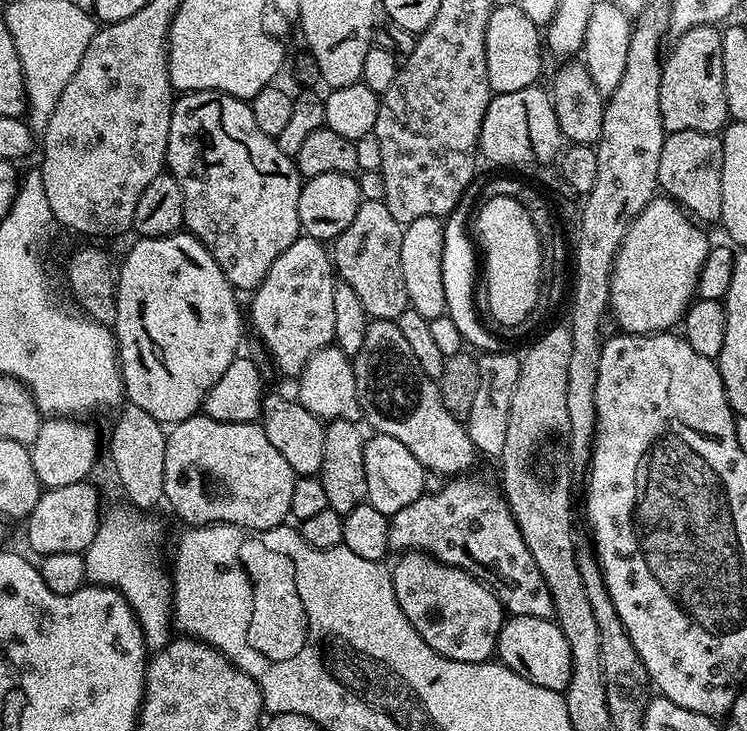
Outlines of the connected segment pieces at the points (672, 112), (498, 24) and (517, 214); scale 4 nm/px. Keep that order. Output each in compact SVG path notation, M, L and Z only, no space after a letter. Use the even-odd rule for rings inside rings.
M707 24L706 26L694 26L694 30L686 30L686 34L682 34L681 36L675 37L674 44L676 46L673 48L672 53L667 53L666 59L663 61L662 67L660 69L660 109L662 110L662 122L664 123L664 131L665 133L677 132L678 130L698 130L699 132L711 132L713 134L719 133L721 129L725 127L729 123L730 117L728 115L728 99L726 98L726 94L724 93L724 75L722 74L722 38L724 37L723 31L719 27L713 26L711 24Z
M519 3L493 7L490 22L486 22L486 78L490 78L493 93L514 94L514 90L533 87L544 68L544 56L541 25L530 22Z
M489 196L483 201L480 213L475 213L476 232L480 235L479 247L482 250L482 282L488 291L488 312L504 328L516 328L532 311L536 304L541 303L540 289L542 287L542 273L540 267L544 261L544 254L540 251L540 239L534 222L530 222L530 214L515 200L509 196Z

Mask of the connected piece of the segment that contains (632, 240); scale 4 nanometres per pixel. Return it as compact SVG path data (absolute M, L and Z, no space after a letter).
M663 194L653 196L652 201L632 219L612 267L608 294L610 316L616 321L620 332L636 332L639 336L647 336L650 332L675 329L683 321L689 304L696 296L698 274L710 247L707 234L700 228L703 227L676 201L669 200Z

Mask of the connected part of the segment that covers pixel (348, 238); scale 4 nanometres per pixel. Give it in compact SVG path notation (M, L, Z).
M361 199L354 222L342 230L330 248L334 272L358 294L372 320L396 320L408 309L406 282L402 279L402 234L404 225L390 214L383 200Z

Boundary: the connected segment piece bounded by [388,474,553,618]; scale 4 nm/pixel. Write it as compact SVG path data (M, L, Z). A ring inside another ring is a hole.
M473 474L449 479L437 492L419 496L390 517L388 547L393 553L424 552L435 560L468 572L488 585L512 616L549 618L553 615L550 590L524 545L508 501Z

